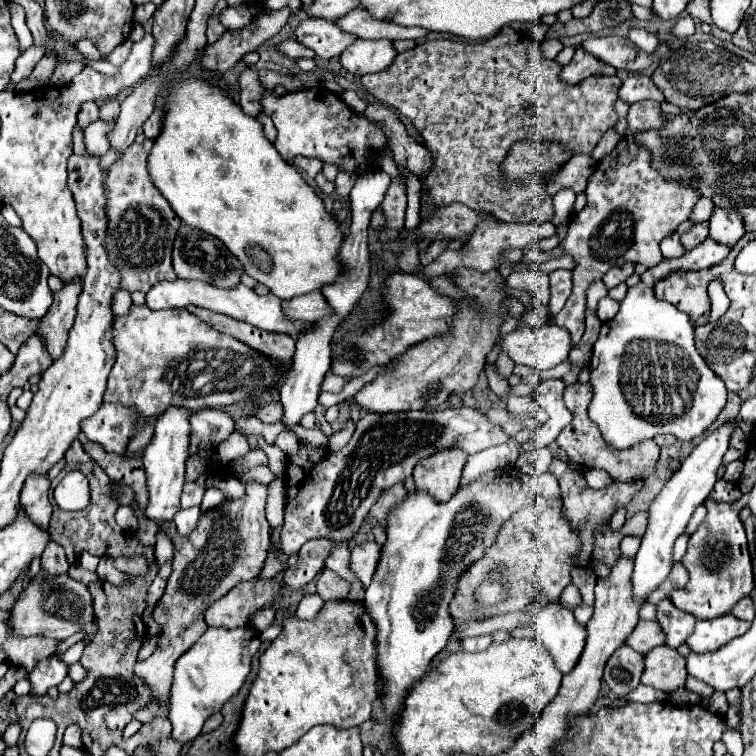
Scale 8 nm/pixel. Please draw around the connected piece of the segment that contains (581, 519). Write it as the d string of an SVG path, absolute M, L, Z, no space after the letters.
M553 456L553 462L549 466L549 472L553 476L557 476L559 486L561 486L561 492L563 492L563 516L567 516L571 528L575 528L575 534L581 540L581 548L573 556L573 560L575 560L577 566L587 566L589 556L591 556L591 548L595 544L595 532L599 532L599 528L603 528L603 524L607 524L611 520L613 510L617 506L627 506L629 504L631 496L639 492L641 482L629 482L629 484L613 482L611 486L607 486L603 490L593 490L587 484L583 484L583 476L579 476L577 472L567 470L567 466L563 466L563 462L559 460L559 456Z

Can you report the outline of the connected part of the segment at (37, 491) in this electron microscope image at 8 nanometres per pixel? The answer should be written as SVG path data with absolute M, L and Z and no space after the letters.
M29 476L21 490L21 506L25 508L25 514L41 528L47 528L51 518L49 488L49 476Z

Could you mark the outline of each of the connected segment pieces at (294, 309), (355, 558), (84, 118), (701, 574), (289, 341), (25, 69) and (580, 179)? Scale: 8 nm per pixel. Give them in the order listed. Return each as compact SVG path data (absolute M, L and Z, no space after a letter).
M311 292L307 296L297 296L283 302L283 312L291 320L321 320L331 316L331 306L321 292Z
M375 540L363 542L353 546L351 550L351 570L357 574L357 578L367 586L371 584L371 576L377 570L381 556L381 546Z
M87 102L87 104L81 104L81 110L79 110L79 126L87 126L87 124L91 124L93 120L97 120L99 118L99 108L97 108L97 104L95 102Z
M707 500L707 518L691 534L687 552L683 556L683 566L689 570L689 582L683 590L673 590L671 602L683 612L693 614L699 620L717 618L727 612L753 590L751 556L747 550L747 538L743 524L739 520L737 504L719 504Z
M187 308L191 314L199 316L205 320L209 326L213 326L219 332L231 334L237 340L249 344L251 348L271 356L273 360L287 362L295 354L295 340L285 334L273 334L273 332L263 332L247 322L241 320L231 320L231 316L223 316L219 312L207 312L207 308Z
M31 46L31 48L27 48L25 52L21 52L21 56L19 56L17 62L15 62L15 70L13 70L13 74L11 74L11 82L17 84L17 82L29 78L31 72L33 72L33 68L35 68L35 64L37 64L43 56L45 56L45 50L39 48L39 46Z
M589 154L573 156L573 158L563 166L563 170L559 172L559 176L551 180L549 192L555 194L555 192L559 192L561 188L571 188L571 190L575 190L575 192L583 192L585 186L587 186L589 176L591 176L591 172L593 172L593 166L595 166L595 162L591 160Z

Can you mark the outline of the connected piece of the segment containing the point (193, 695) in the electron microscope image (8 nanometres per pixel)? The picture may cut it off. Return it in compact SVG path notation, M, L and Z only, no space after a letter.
M211 626L205 630L205 634L177 660L175 664L175 676L173 676L173 686L171 686L171 708L169 708L169 720L173 724L171 736L177 742L189 742L195 740L201 734L203 722L213 714L219 712L221 706L239 692L243 682L247 680L251 672L251 658L259 650L259 636L251 628L217 628Z

